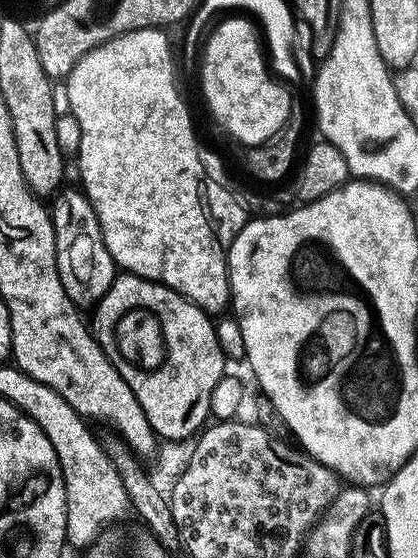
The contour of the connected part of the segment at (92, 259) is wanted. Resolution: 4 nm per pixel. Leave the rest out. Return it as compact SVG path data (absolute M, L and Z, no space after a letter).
M62 188L52 198L51 216L57 244L59 279L63 279L63 291L67 291L67 295L79 307L96 306L97 302L103 299L103 295L107 295L119 270L113 264L111 251L107 251L103 243L103 231L99 227L99 219L88 197L80 188Z

